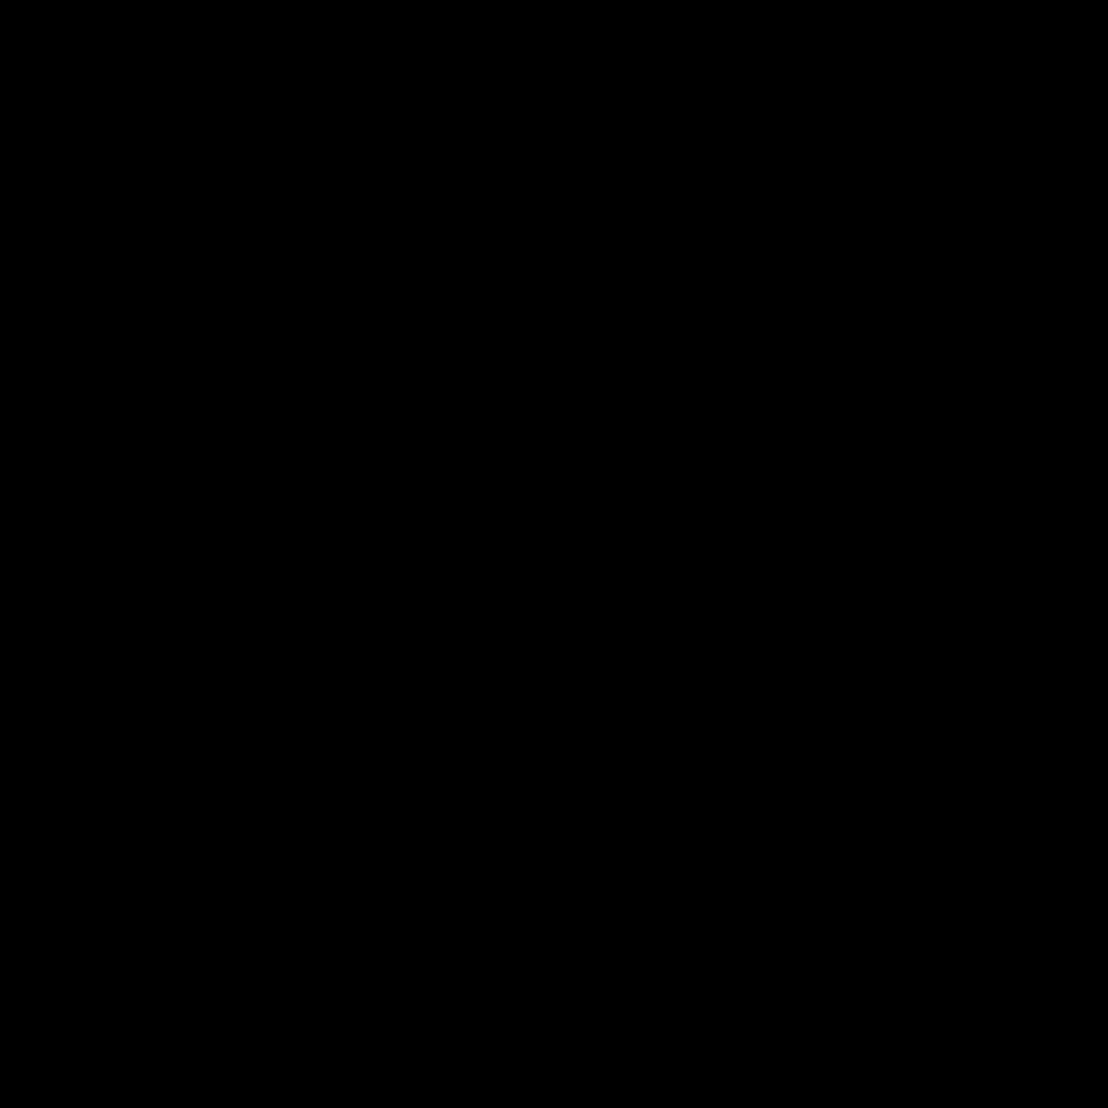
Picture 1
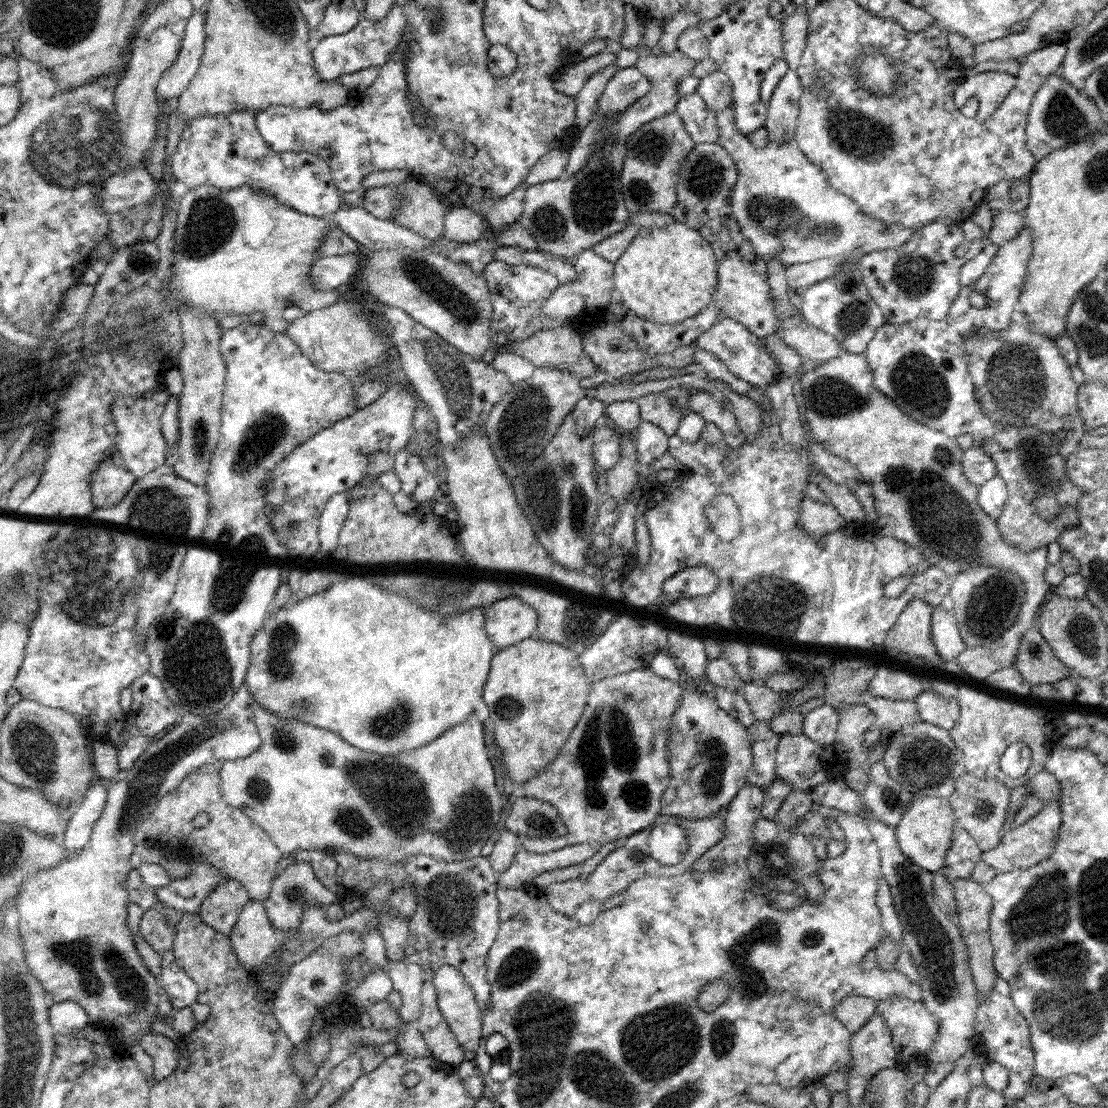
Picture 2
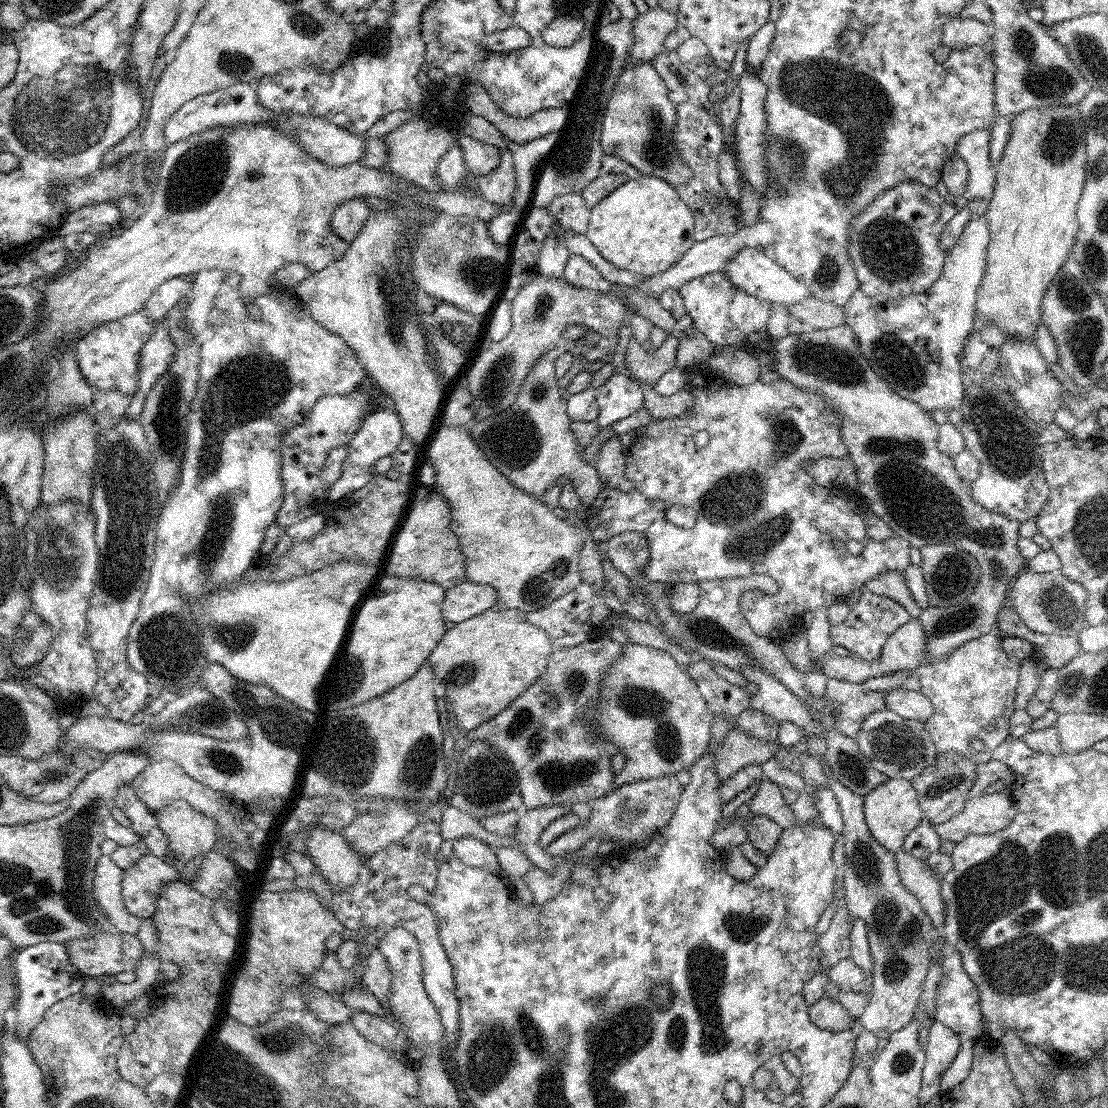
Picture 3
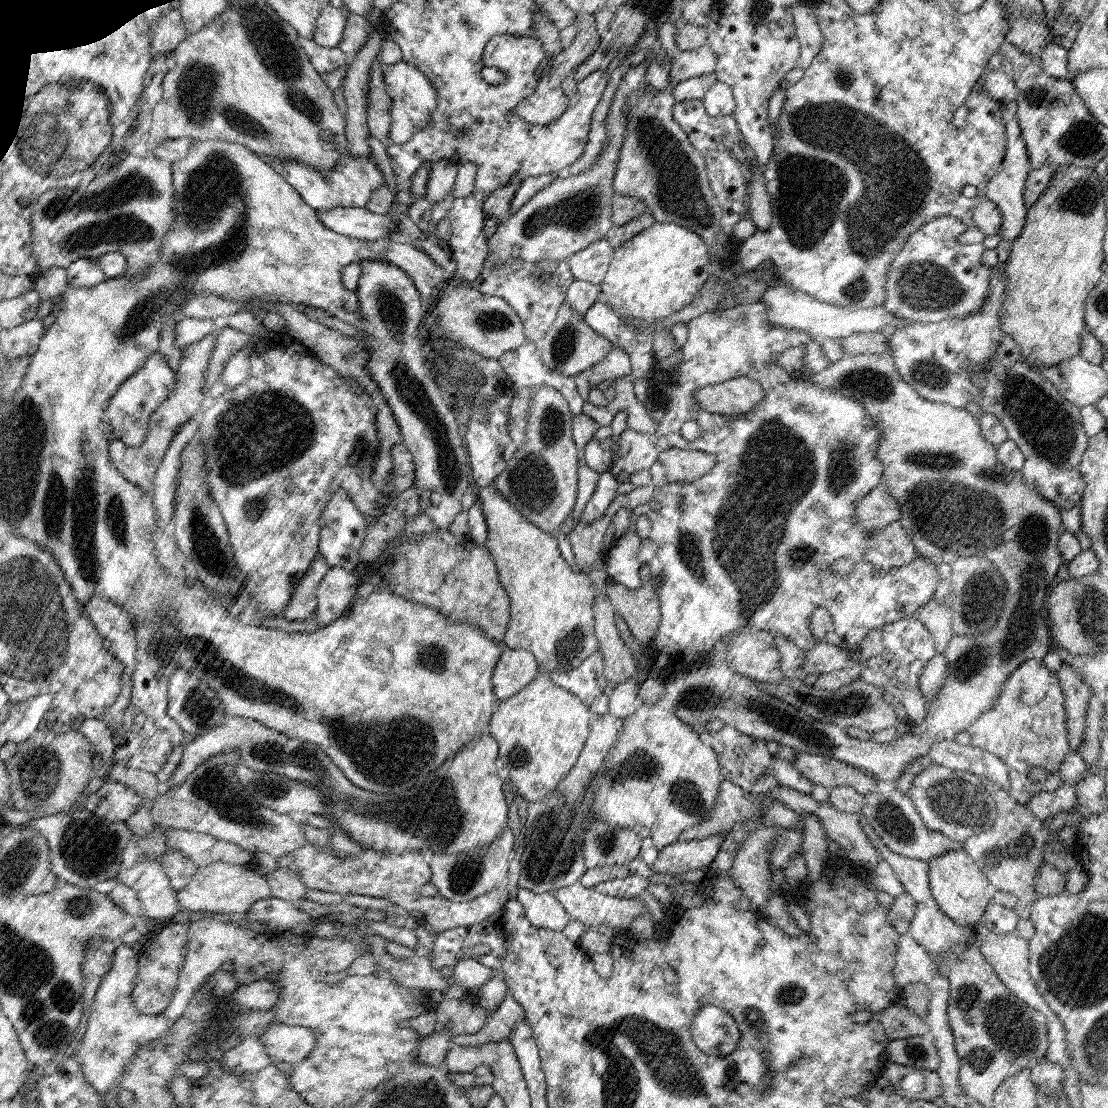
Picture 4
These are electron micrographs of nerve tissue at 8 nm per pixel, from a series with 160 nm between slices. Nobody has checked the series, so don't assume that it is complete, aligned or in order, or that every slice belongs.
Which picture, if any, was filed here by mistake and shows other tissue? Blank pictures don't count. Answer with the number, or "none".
none

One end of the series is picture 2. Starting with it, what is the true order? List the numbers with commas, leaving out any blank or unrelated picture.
2, 3, 4

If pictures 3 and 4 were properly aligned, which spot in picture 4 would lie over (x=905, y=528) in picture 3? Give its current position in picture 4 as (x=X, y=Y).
(x=937, y=542)

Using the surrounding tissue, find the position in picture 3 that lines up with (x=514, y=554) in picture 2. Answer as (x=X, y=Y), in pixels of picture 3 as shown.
(x=489, y=500)

